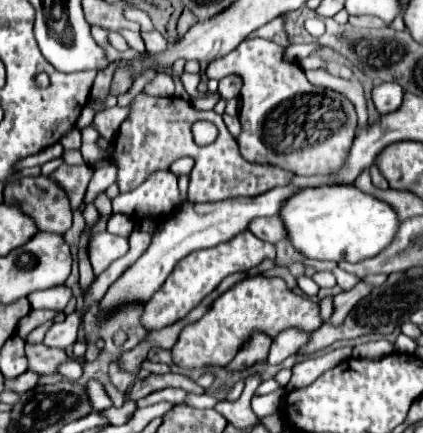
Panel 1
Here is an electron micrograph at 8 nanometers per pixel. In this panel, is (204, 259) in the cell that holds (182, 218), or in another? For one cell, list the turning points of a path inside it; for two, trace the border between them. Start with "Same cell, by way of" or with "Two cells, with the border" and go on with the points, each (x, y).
Two cells, with the border (177, 266), (178, 262), (182, 261), (182, 258), (186, 258), (188, 254), (193, 254), (196, 250), (211, 248), (226, 242)

